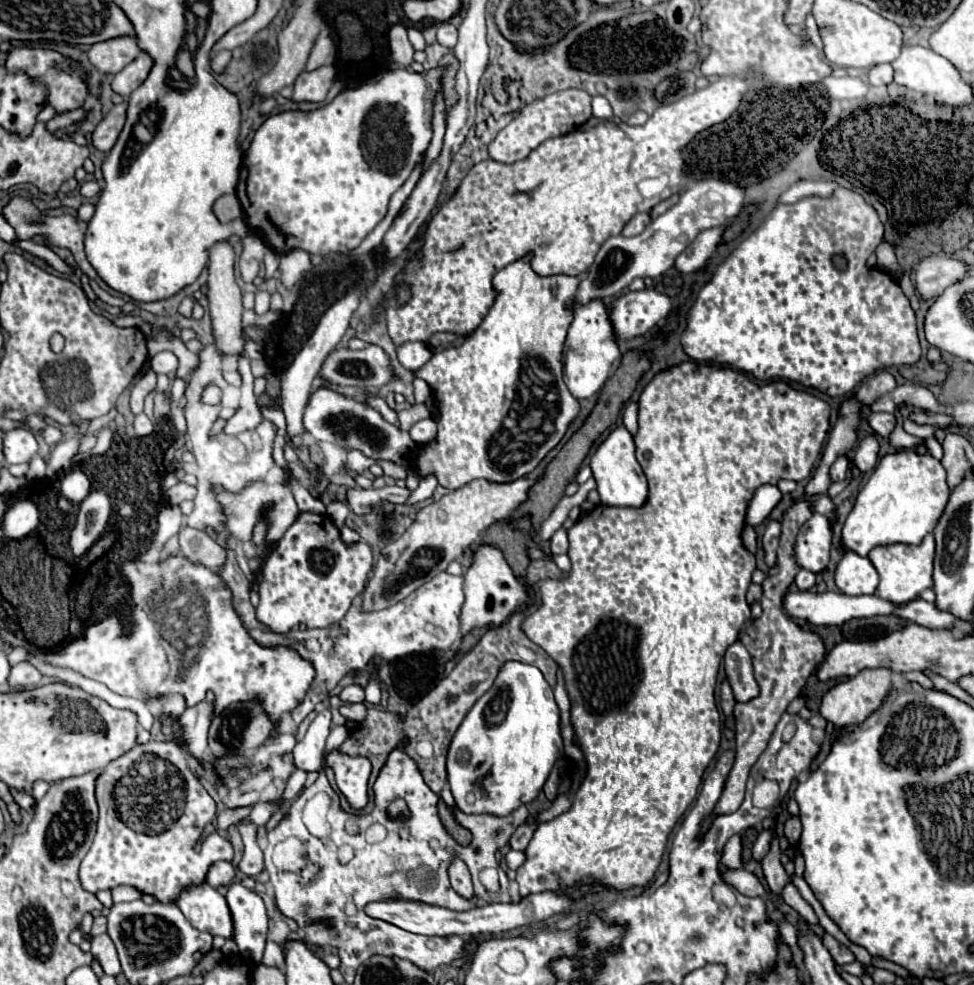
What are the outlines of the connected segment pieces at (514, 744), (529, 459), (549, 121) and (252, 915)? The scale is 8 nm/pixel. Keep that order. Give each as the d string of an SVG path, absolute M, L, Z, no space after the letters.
M505 662L495 684L475 702L453 736L446 757L447 782L461 812L507 816L515 808L537 798L549 772L561 756L563 738L559 728L559 708L553 700L551 686L535 666L523 662Z
M527 252L523 258L499 270L493 276L493 288L497 292L495 302L479 328L471 332L461 346L447 346L433 352L431 360L415 372L417 378L423 378L431 386L435 398L439 400L439 432L431 442L415 450L411 460L419 476L437 474L439 484L449 490L457 490L477 478L513 482L529 474L547 456L547 452L559 444L569 422L579 412L579 402L571 396L563 382L561 364L567 328L571 326L571 304L579 278L567 274L539 276L531 268L531 260L533 254Z
M561 90L527 104L519 112L519 116L513 118L513 122L507 124L489 144L491 158L501 164L513 164L517 160L527 158L529 152L535 150L543 140L577 130L581 124L585 124L591 118L591 100L593 98L585 90Z
M231 884L225 898L233 916L233 940L239 946L239 954L259 964L269 932L269 916L263 898L243 884Z

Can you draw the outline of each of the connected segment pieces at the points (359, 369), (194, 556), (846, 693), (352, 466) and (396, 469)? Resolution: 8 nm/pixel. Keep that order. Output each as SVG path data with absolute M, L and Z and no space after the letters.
M369 346L365 350L333 350L321 374L331 386L361 386L361 388L381 388L397 378L389 354L379 346Z
M183 526L179 530L179 542L181 542L181 554L185 554L191 562L199 562L215 570L219 568L219 564L225 564L227 560L227 550L203 530Z
M865 668L857 676L845 680L845 682L839 682L835 688L831 688L823 696L819 712L835 728L843 728L843 726L849 726L849 724L859 724L871 712L875 712L879 708L879 704L883 704L883 700L889 694L891 686L893 686L893 672L891 672L891 668Z
M351 450L351 452L347 452L347 456L349 456L349 460L347 460L347 470L353 470L353 472L361 472L361 470L365 470L365 468L369 468L375 460L371 460L371 458L367 458L367 456L363 456L361 452L357 452L357 450Z
M379 462L385 470L385 476L391 476L391 478L407 478L405 474L405 468L403 466L397 466L397 464L391 464L391 462Z

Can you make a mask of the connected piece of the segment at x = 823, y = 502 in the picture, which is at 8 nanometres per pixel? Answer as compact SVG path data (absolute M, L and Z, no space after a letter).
M823 494L823 496L817 496L817 498L813 498L813 510L815 512L821 512L821 514L825 514L825 516L829 516L831 520L833 520L833 524L835 524L835 512L833 512L833 500L827 496L827 494Z

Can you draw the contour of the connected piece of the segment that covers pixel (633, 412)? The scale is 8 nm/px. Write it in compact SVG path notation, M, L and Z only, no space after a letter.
M629 402L623 410L623 424L625 428L635 434L637 432L637 404L635 402Z

